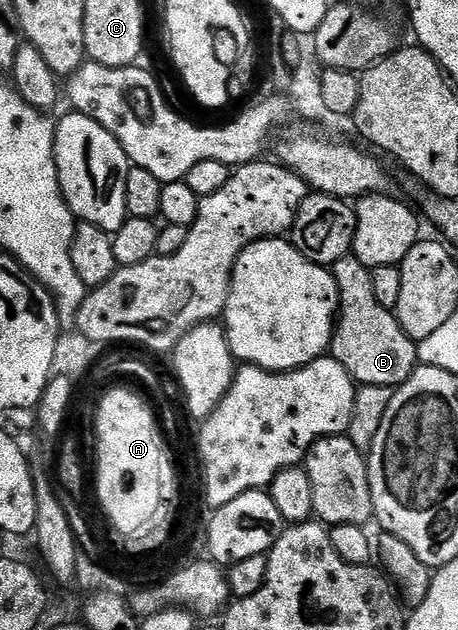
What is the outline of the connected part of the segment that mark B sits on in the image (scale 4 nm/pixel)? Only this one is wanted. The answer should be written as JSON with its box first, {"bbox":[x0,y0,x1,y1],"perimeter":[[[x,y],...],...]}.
{"bbox":[330,253,418,389],"perimeter":[[[355,253],[342,256],[330,270],[340,294],[340,309],[332,332],[331,358],[336,359],[357,384],[386,385],[393,389],[401,387],[418,366],[417,344],[402,329],[395,314],[378,305],[372,272],[358,261]]]}

